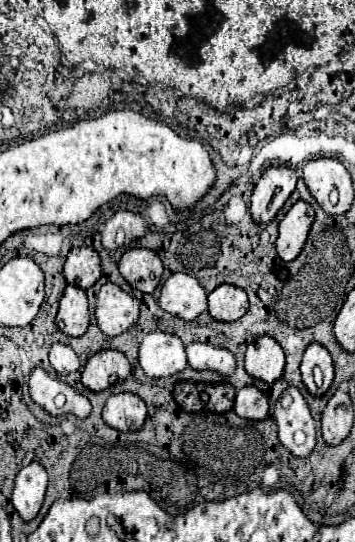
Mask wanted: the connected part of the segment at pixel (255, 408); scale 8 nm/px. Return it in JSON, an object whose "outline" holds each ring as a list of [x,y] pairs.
{"outline":[[[243,387],[235,395],[235,413],[249,421],[261,421],[269,415],[267,397],[257,387]]]}

